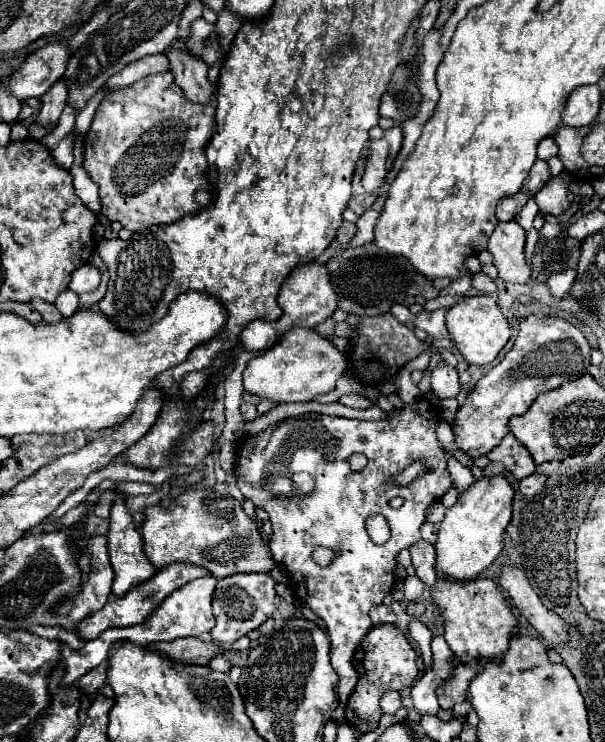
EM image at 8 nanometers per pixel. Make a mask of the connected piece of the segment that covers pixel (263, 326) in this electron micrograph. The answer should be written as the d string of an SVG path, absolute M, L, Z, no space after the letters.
M254 319L254 323L248 323L240 335L240 343L246 351L266 349L276 339L278 339L278 333L276 333L274 325L266 319Z

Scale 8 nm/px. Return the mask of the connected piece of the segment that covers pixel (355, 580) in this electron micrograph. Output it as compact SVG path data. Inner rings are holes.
M404 405L404 409L400 409L400 411L396 411L396 413L390 413L390 419L388 421L358 421L358 419L344 419L344 417L328 417L328 415L304 415L304 417L300 417L300 419L288 419L288 423L294 423L294 427L290 429L290 425L278 425L278 429L276 431L262 431L262 433L258 433L258 435L254 435L254 437L246 437L244 439L244 445L240 445L238 449L236 449L236 465L234 465L234 473L236 473L236 481L238 481L238 487L240 487L240 491L246 495L246 499L250 499L256 507L262 507L268 515L270 515L270 523L272 523L272 537L270 537L270 551L272 551L272 555L274 555L274 561L278 563L278 565L284 565L288 571L292 571L292 587L294 587L294 591L296 591L296 595L302 599L302 601L306 601L310 607L312 607L312 611L320 617L320 619L324 619L324 623L326 623L326 631L328 631L328 635L330 635L330 641L332 641L332 667L334 667L334 671L338 673L338 677L340 677L340 683L338 683L338 695L340 695L340 702L346 704L348 702L348 697L350 697L350 693L354 691L354 687L356 687L356 683L358 683L358 673L356 673L356 669L354 669L354 665L352 665L352 657L354 657L354 651L356 651L356 647L360 645L360 641L364 639L364 635L370 631L370 627L372 627L372 621L370 621L370 617L368 617L368 611L370 611L370 607L374 607L374 605L380 605L382 603L382 599L384 599L384 595L388 595L390 593L390 589L392 589L392 585L394 585L394 565L396 565L396 555L402 551L402 549L410 549L418 539L420 539L420 525L424 523L424 517L426 517L426 509L434 503L434 501L440 501L442 499L442 495L450 489L450 485L452 485L452 479L450 479L450 473L448 473L448 469L446 469L446 455L444 455L444 449L442 449L442 445L440 445L440 441L436 439L436 425L432 425L432 421L428 421L428 417L426 415L420 415L418 411L416 411L416 405ZM354 453L364 453L366 457L368 457L368 465L366 465L366 469L364 471L360 471L360 473L354 473L352 469L350 469L350 463L348 463L348 457L350 455L354 455ZM416 459L424 459L426 463L430 463L434 469L428 473L428 475L424 475L424 477L420 477L418 481L414 481L412 485L408 485L408 487L398 487L398 485L394 485L392 483L392 477L396 475L396 473L400 473L404 467L408 467L412 461L416 461ZM250 463L260 463L262 467L260 467L260 477L252 477L250 475ZM394 497L402 497L404 499L404 505L400 507L400 509L394 509L394 507L390 507L390 499L394 499ZM372 513L382 513L384 517L386 517L386 521L390 523L390 531L392 531L392 537L380 547L380 545L376 545L376 543L372 543L372 539L370 539L370 535L366 533L366 529L364 529L364 521L368 519L368 515L372 515ZM316 545L324 545L324 547L330 547L332 551L336 551L336 559L328 565L328 567L318 567L316 563L314 563L314 559L312 559L312 551L314 551L314 547Z

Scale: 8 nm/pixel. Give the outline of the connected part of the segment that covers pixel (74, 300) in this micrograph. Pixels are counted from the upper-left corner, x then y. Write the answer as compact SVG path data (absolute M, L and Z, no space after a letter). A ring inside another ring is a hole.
M70 289L62 291L62 295L58 295L58 299L54 301L54 305L56 305L56 309L58 309L64 317L70 317L70 315L80 307L78 295L74 295L74 291L70 291Z

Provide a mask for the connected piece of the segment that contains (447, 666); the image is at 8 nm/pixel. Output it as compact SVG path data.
M442 635L432 639L432 653L434 653L434 665L430 671L424 671L422 679L412 687L412 703L414 709L420 715L436 715L440 705L436 699L436 689L450 679L454 653L450 651L446 639Z

